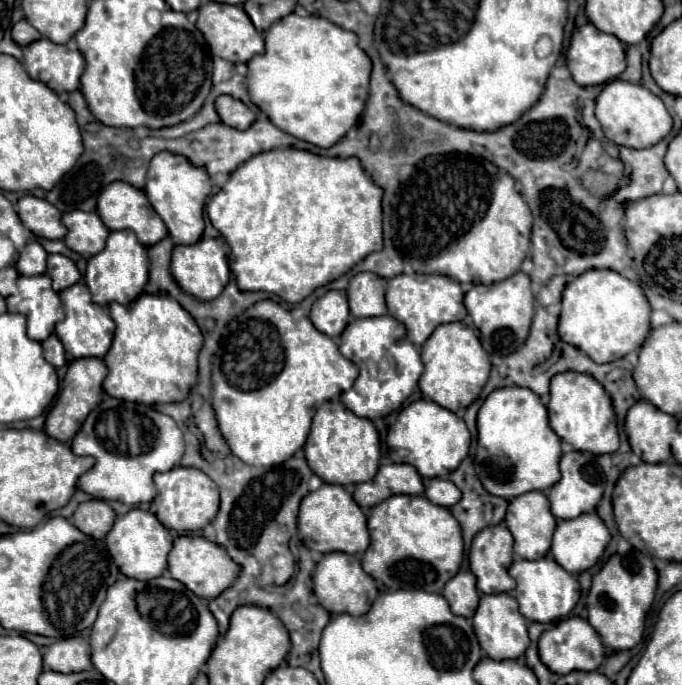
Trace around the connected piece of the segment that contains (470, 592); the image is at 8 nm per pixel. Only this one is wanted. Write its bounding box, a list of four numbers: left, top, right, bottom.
[443,573,479,619]

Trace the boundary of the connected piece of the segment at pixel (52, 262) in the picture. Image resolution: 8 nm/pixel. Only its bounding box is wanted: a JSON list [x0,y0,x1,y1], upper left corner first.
[47,255,81,293]

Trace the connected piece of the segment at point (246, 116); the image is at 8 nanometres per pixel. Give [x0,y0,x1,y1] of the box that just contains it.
[215,95,255,129]

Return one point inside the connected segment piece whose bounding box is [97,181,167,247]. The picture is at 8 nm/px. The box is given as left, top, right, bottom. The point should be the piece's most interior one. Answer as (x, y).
(121, 206)

